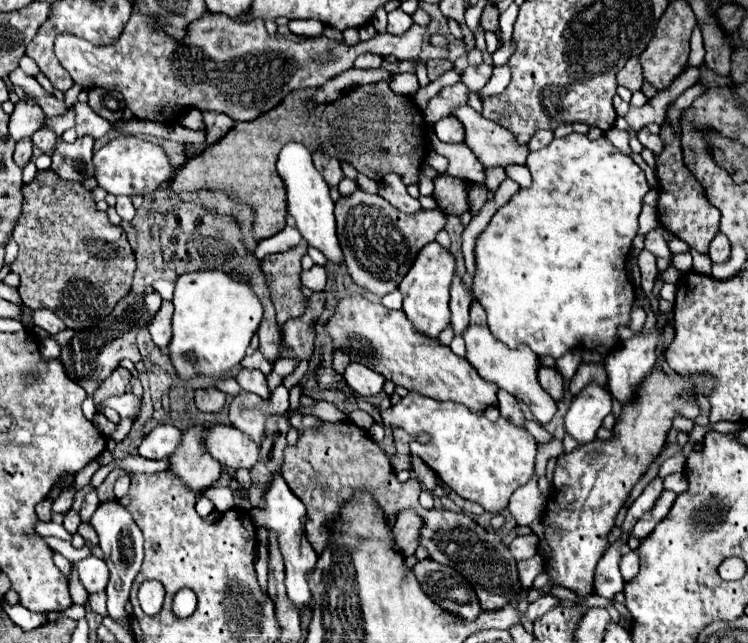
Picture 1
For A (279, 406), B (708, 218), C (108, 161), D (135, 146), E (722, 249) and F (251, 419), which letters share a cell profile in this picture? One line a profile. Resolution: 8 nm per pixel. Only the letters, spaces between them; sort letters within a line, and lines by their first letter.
A F
B
C D
E

